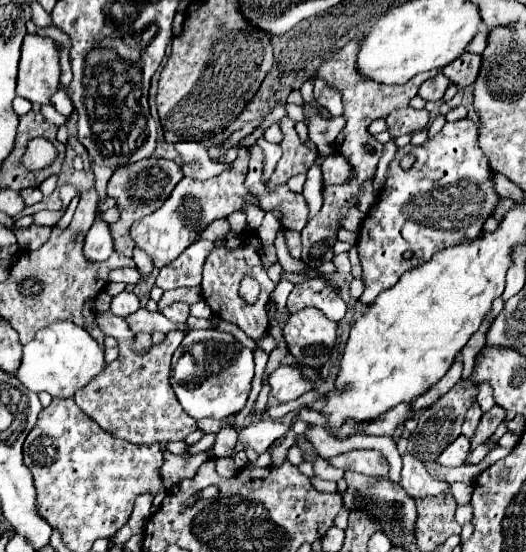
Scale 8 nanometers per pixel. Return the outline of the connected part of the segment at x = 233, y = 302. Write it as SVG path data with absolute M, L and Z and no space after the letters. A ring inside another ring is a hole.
M252 234L242 246L238 246L236 250L226 250L224 246L216 248L210 258L206 258L206 264L204 264L204 278L202 278L202 296L206 300L206 304L212 308L212 312L226 320L226 322L232 322L236 324L240 330L244 330L250 338L260 338L266 330L268 330L268 316L266 316L266 304L270 300L270 294L274 290L274 282L268 278L266 270L260 266L260 248L262 248L262 242ZM244 276L252 276L256 278L256 282L260 284L260 296L258 296L258 302L256 304L246 304L240 296L238 296L238 286L240 286L240 280Z

